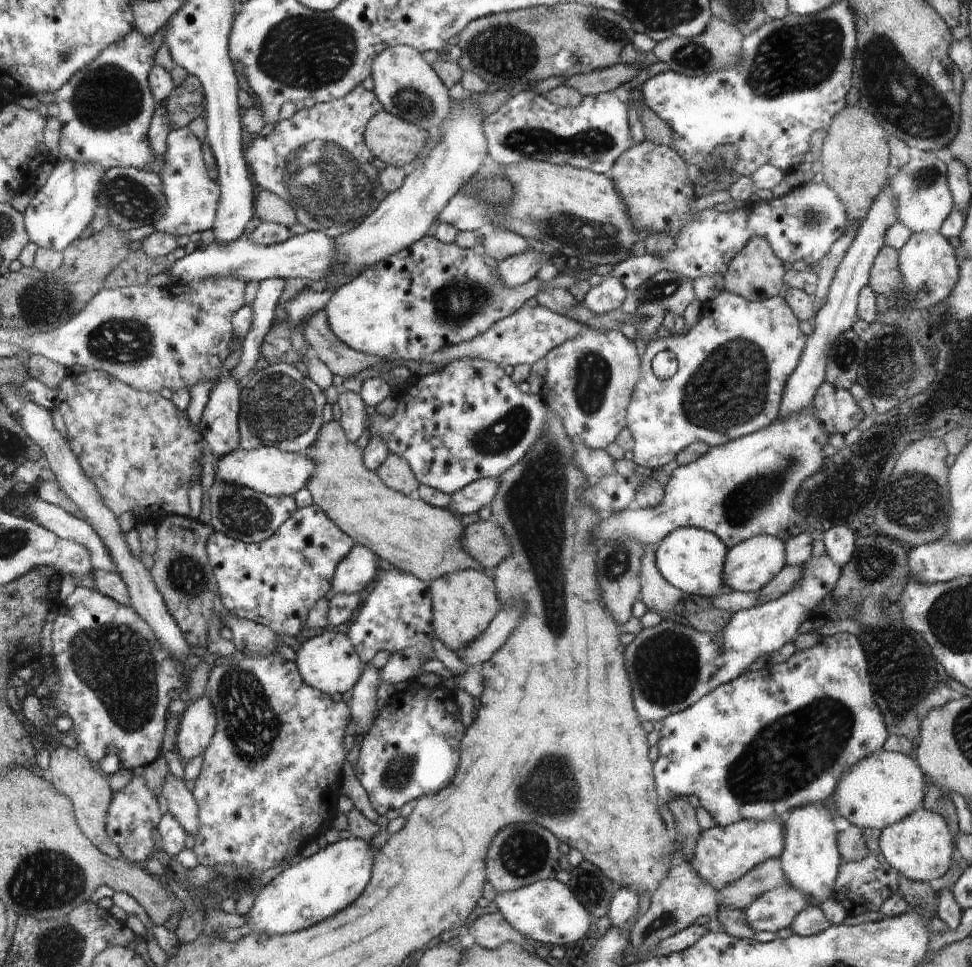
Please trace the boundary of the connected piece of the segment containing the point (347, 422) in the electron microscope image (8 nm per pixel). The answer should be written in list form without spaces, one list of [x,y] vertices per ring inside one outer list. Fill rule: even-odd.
[[[346,391],[340,394],[337,403],[342,411],[342,427],[351,442],[357,442],[368,425],[366,406],[359,394]]]

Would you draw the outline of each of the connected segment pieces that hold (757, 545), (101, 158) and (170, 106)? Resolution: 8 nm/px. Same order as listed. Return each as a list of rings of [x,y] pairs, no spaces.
[[[759,535],[727,550],[723,567],[723,585],[730,591],[756,593],[769,584],[785,566],[785,544],[771,535]]]
[[[134,30],[117,44],[102,50],[101,55],[81,72],[74,74],[65,86],[55,93],[58,104],[58,121],[62,125],[58,162],[77,161],[100,166],[104,171],[114,167],[133,167],[144,171],[158,172],[163,168],[163,158],[155,155],[149,144],[149,127],[156,113],[158,102],[149,83],[149,74],[154,66],[154,48],[144,36]]]
[[[194,75],[176,88],[166,102],[166,114],[171,129],[188,127],[196,118],[205,113],[205,93],[202,84]]]

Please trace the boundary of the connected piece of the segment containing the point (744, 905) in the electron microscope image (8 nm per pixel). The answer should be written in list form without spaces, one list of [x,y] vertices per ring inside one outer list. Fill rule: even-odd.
[[[772,858],[758,864],[737,882],[722,888],[718,893],[719,906],[746,910],[762,894],[787,884],[779,858]]]

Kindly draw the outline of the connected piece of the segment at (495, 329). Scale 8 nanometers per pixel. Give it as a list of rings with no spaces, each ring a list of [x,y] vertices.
[[[538,304],[527,308],[525,305],[509,317],[505,317],[495,324],[486,333],[474,338],[473,341],[465,341],[458,345],[450,345],[448,348],[435,352],[433,359],[448,365],[453,359],[480,358],[502,366],[503,368],[517,366],[518,364],[533,364],[554,348],[561,346],[564,342],[577,338],[587,330],[586,325],[572,321],[566,315],[554,313],[552,310]]]

